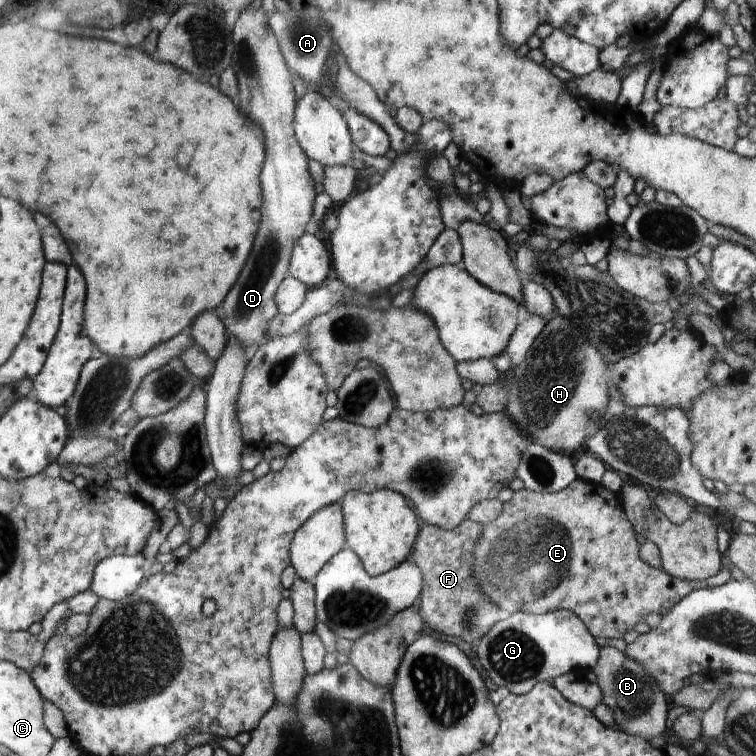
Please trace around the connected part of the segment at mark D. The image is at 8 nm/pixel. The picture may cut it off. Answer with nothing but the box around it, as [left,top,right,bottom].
[220,8,318,353]

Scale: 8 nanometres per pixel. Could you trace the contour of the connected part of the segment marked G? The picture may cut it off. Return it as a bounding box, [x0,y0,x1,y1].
[476,609,601,695]

